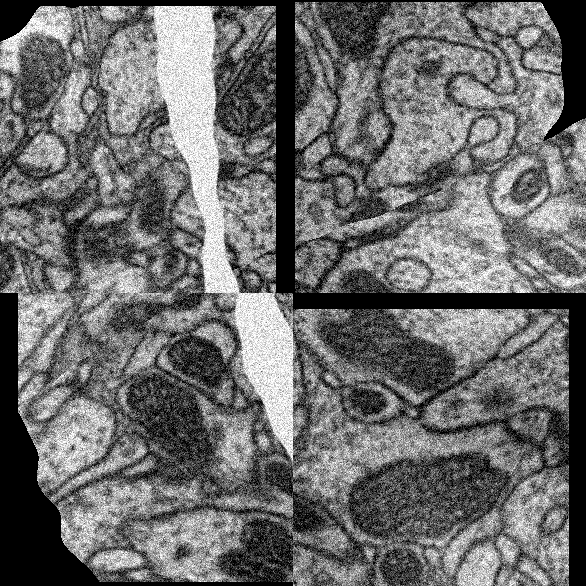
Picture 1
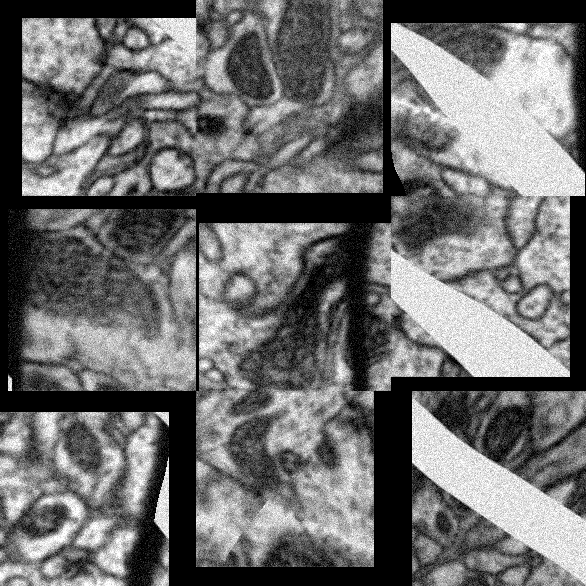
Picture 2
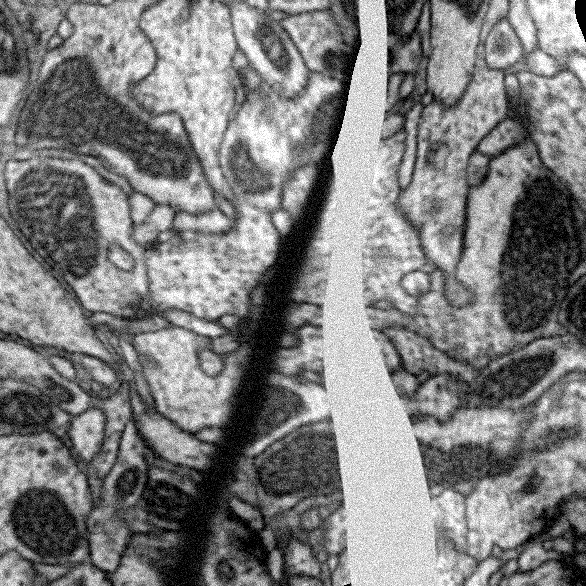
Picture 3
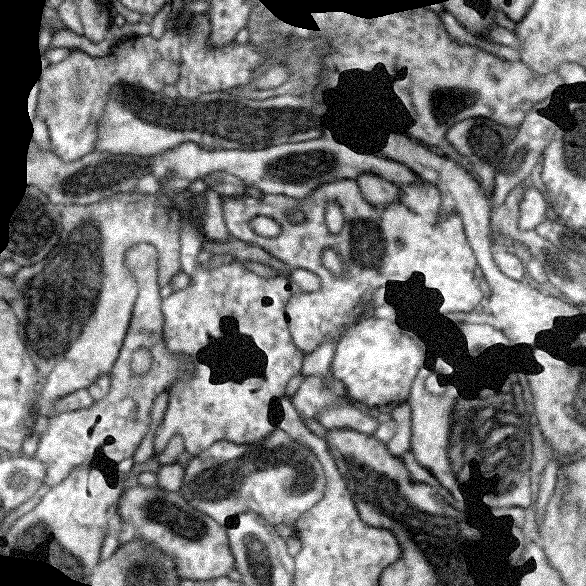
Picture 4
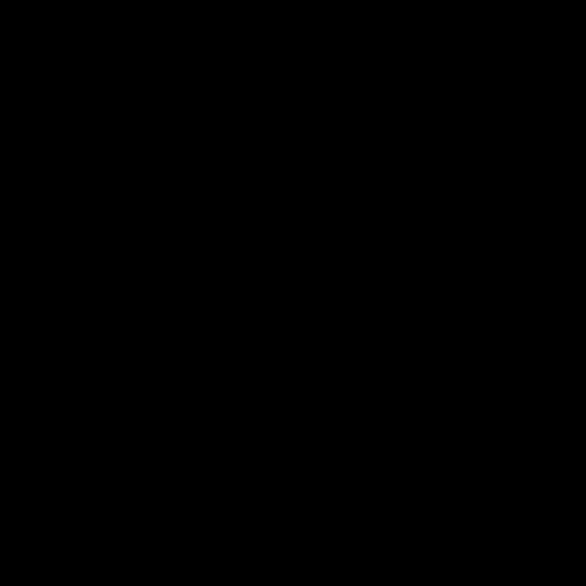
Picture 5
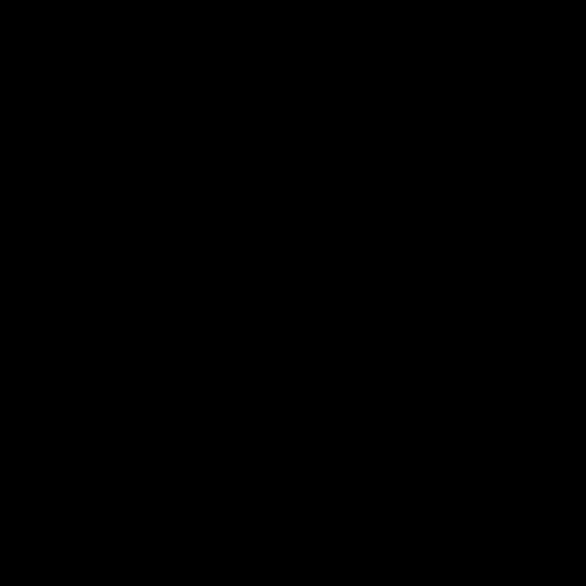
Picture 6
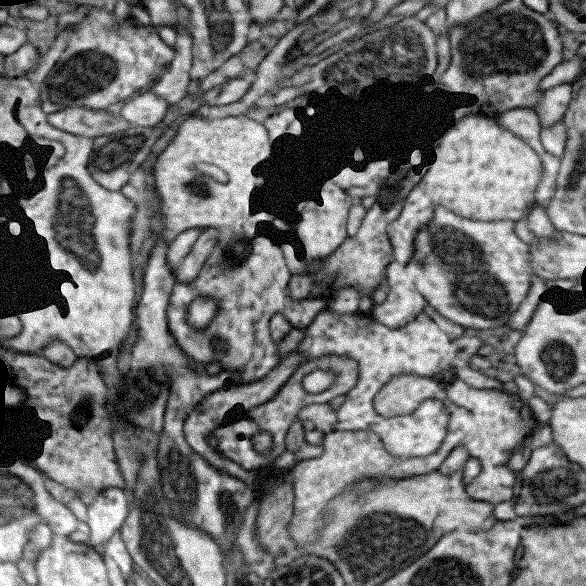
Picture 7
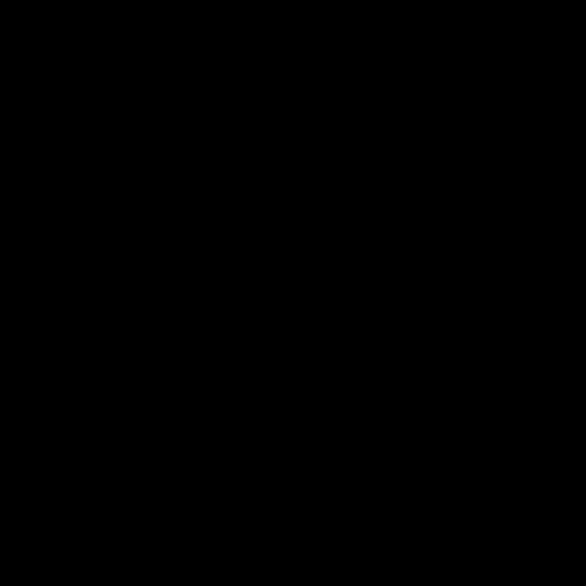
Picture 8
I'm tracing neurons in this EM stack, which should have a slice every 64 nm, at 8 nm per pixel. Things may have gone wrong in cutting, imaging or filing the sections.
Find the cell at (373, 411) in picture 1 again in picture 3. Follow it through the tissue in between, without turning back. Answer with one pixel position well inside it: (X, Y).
(415, 282)

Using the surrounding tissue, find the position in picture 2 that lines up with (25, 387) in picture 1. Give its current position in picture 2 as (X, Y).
(350, 156)

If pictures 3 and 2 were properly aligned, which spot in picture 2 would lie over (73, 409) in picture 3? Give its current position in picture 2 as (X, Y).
(148, 185)

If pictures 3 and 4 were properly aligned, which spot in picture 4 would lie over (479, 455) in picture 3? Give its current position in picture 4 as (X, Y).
(159, 114)

